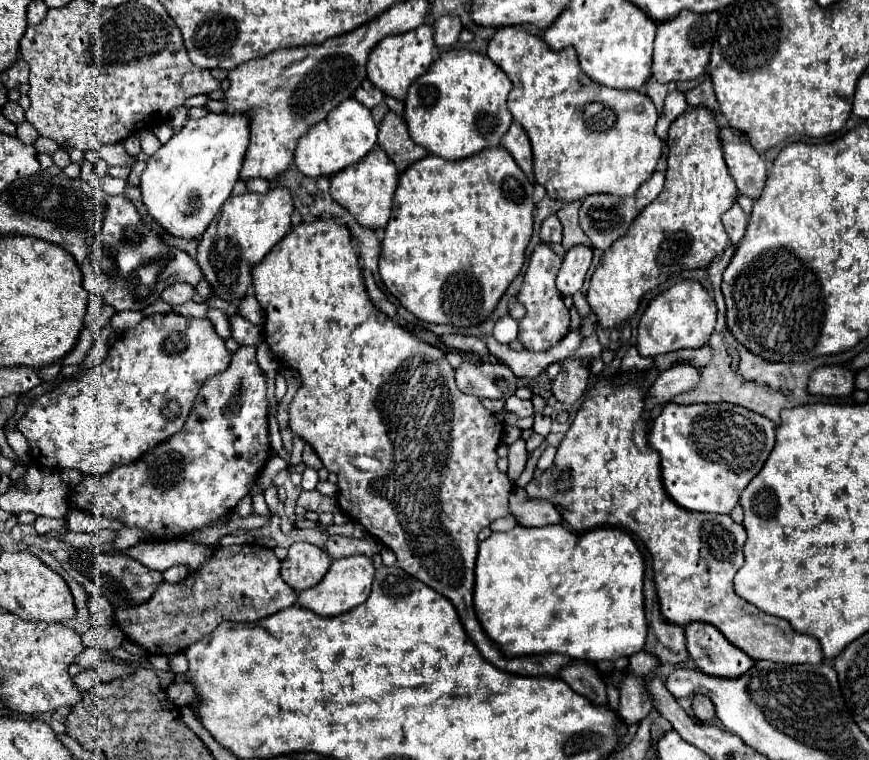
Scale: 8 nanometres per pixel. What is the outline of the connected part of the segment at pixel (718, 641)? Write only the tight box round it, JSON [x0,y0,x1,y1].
[685,623,753,677]

